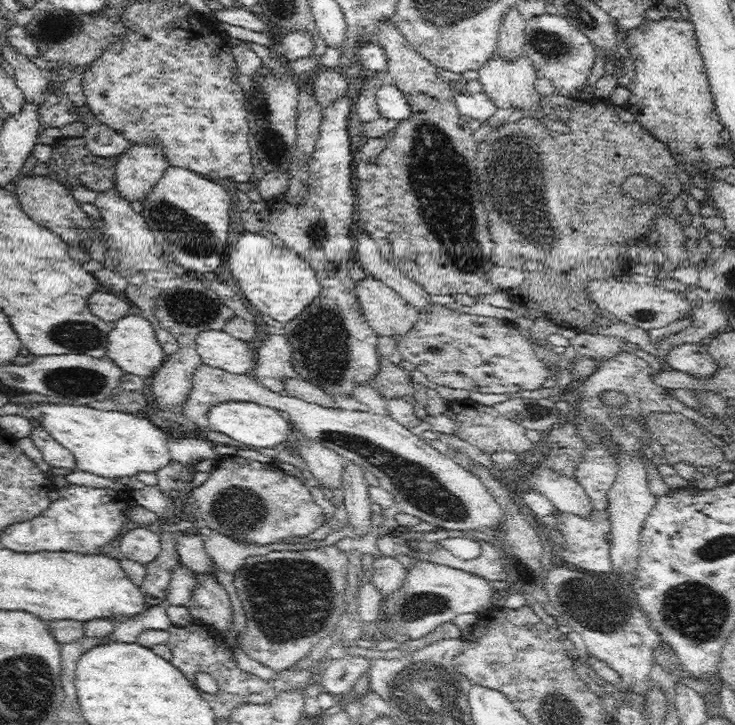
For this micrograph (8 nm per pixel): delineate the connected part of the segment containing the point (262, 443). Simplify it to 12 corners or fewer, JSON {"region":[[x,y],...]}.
{"region":[[230,400],[208,430],[254,448],[280,448],[293,424],[276,409]]}

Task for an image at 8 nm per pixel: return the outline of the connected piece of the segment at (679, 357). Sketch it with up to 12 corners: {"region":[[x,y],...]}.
{"region":[[708,341],[669,348],[665,367],[700,379],[719,366]]}

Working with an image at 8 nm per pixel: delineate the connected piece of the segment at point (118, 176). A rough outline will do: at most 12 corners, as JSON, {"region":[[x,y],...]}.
{"region":[[130,142],[114,191],[142,203],[168,167],[157,142]]}

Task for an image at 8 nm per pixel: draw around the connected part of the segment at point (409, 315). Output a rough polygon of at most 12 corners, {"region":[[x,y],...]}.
{"region":[[369,275],[356,283],[361,311],[379,337],[402,337],[419,312]]}

